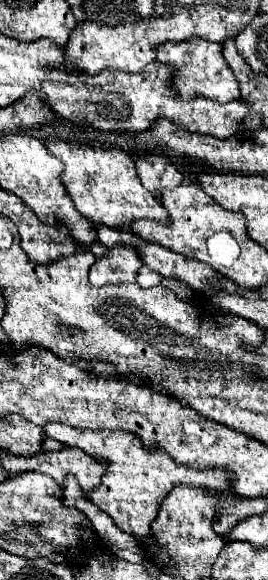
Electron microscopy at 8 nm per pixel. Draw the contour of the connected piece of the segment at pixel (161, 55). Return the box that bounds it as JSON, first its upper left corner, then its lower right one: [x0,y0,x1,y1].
[157,39,241,103]

